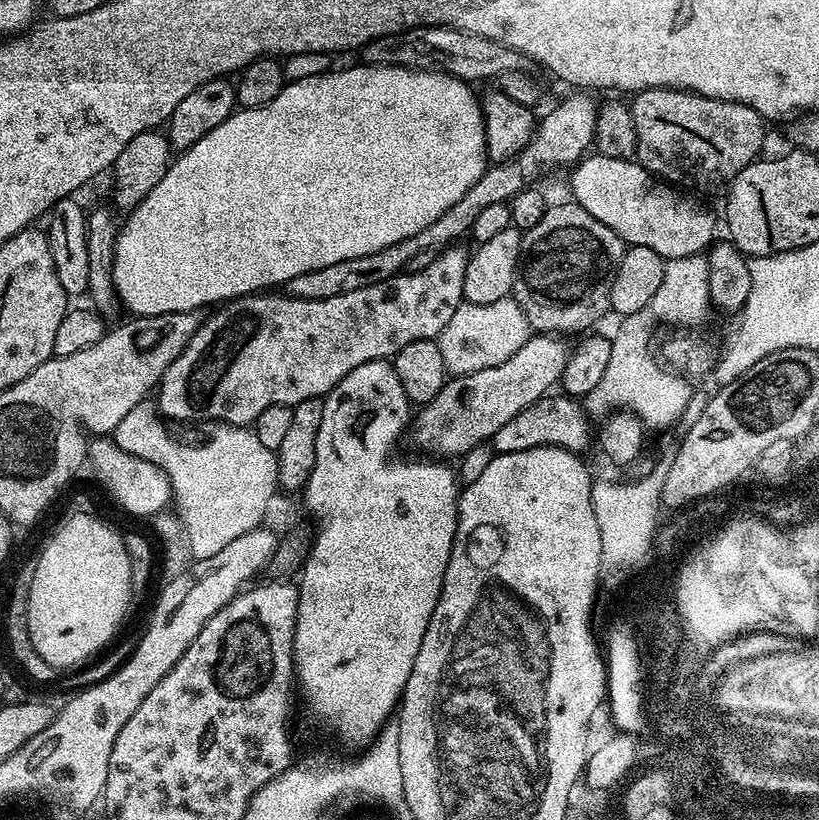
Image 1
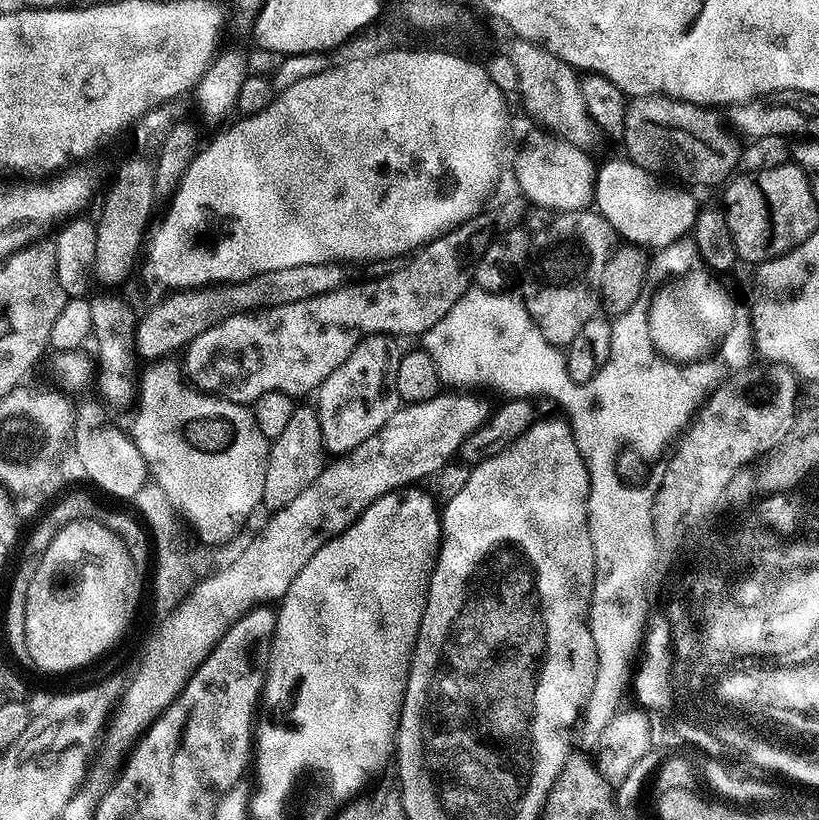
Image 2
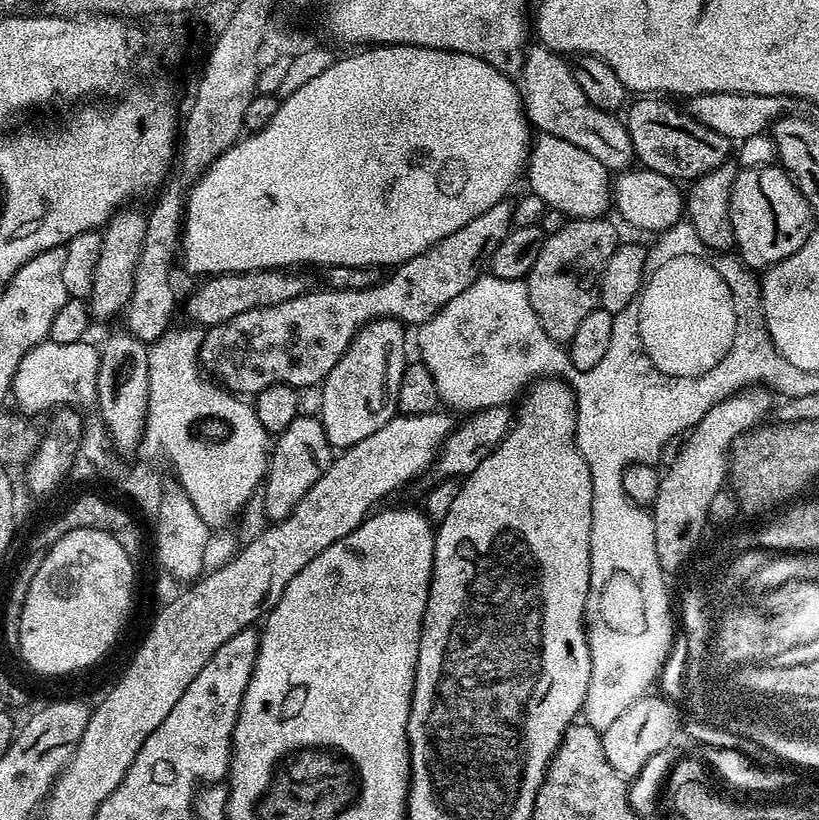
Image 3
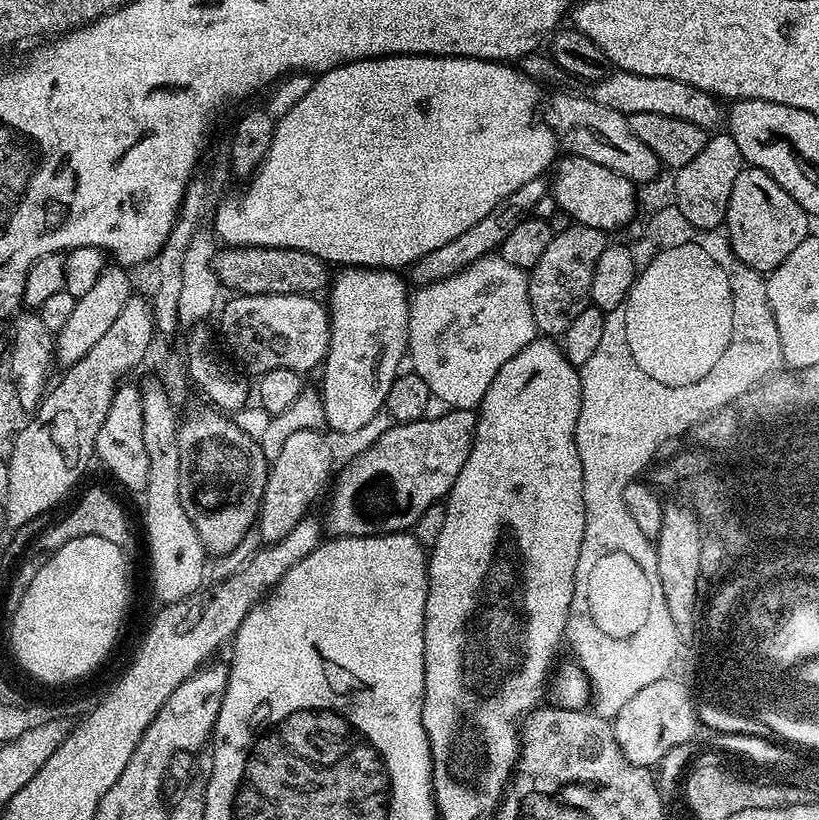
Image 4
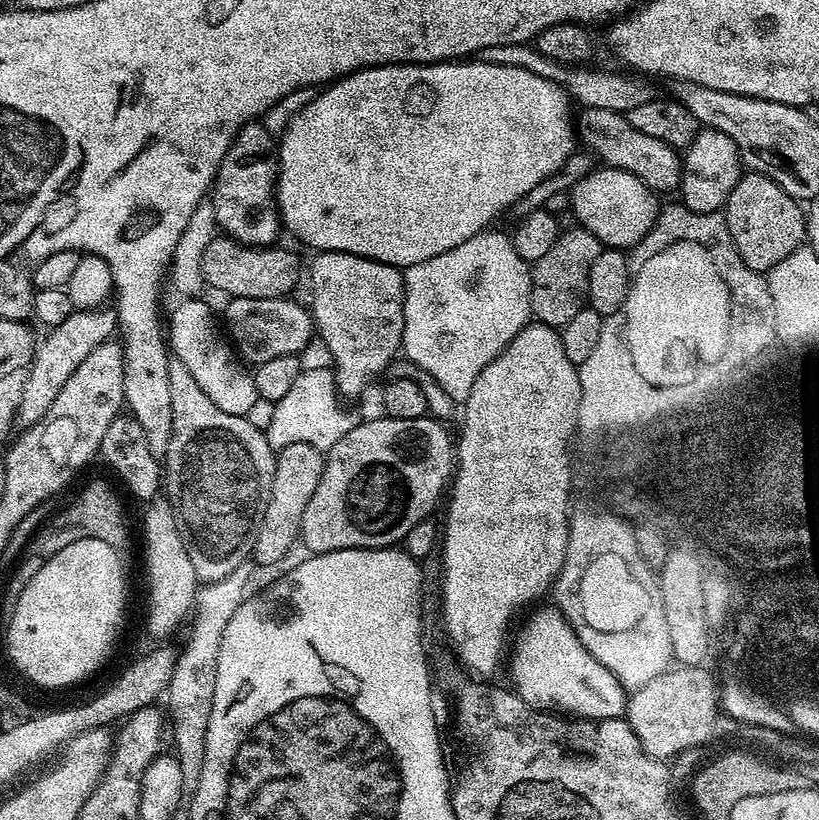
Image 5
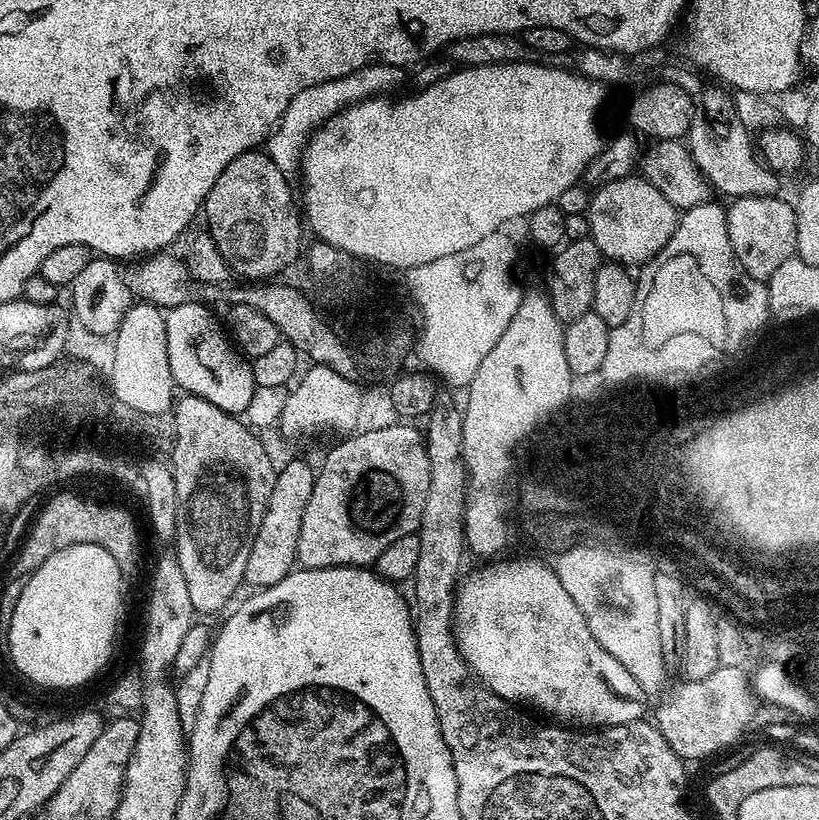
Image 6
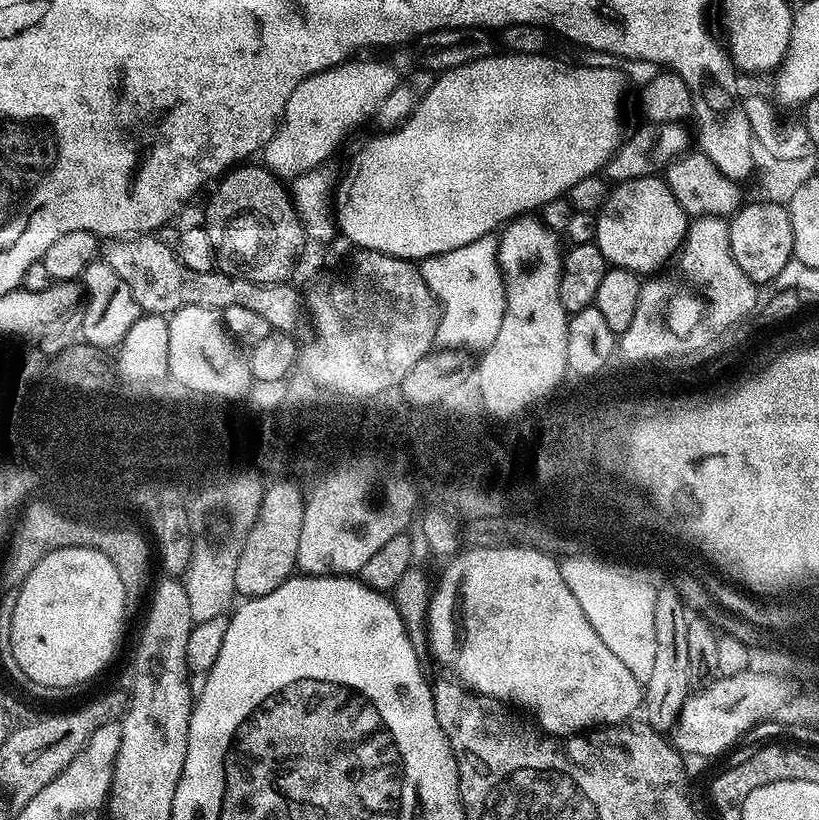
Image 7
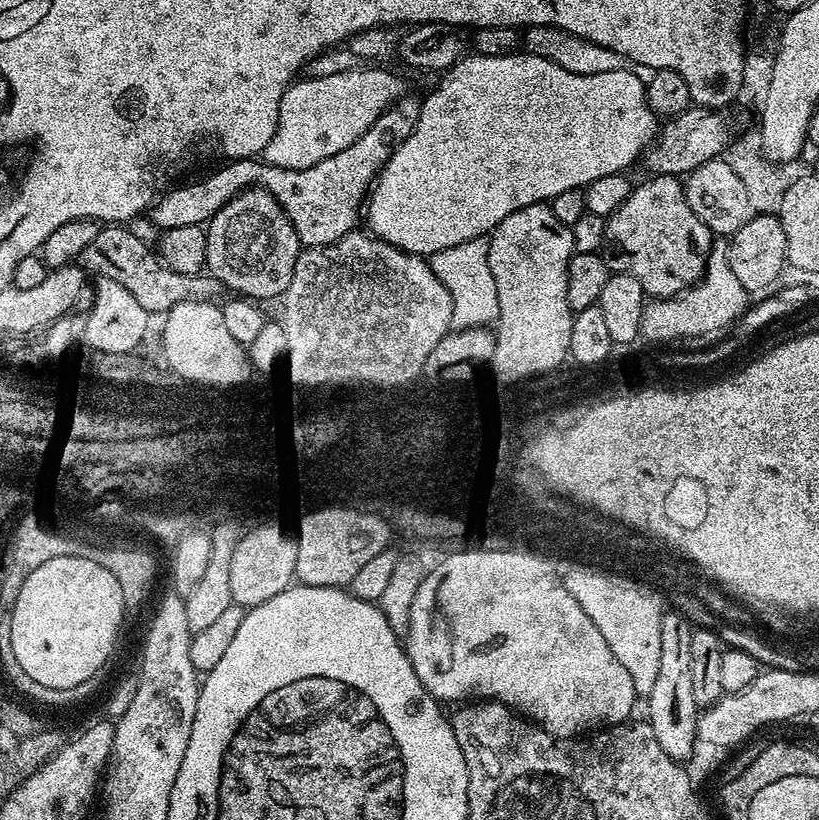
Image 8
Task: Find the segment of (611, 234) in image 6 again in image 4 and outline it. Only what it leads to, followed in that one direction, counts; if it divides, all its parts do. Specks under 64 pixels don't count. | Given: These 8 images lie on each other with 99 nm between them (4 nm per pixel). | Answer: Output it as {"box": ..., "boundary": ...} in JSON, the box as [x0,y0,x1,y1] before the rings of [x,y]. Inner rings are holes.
{"box":[550,154,637,234],"boundary":[[[571,154],[563,158],[564,161],[561,159],[555,165],[556,181],[553,179],[550,184],[551,195],[556,197],[560,210],[572,216],[575,223],[597,228],[605,234],[612,234],[615,228],[631,222],[636,212],[637,185],[606,166],[598,166],[598,162]]]}

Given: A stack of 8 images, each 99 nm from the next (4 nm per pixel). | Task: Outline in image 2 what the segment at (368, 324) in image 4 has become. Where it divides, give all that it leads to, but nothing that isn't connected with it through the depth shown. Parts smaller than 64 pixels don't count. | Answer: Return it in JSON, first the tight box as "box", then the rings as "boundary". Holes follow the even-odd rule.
{"box":[314,337,401,454],"boundary":[[[369,337],[330,378],[326,378],[326,382],[320,384],[314,407],[320,416],[324,447],[329,453],[344,454],[359,447],[401,407],[396,389],[396,366],[393,357],[388,357],[388,344],[383,337]]]}

